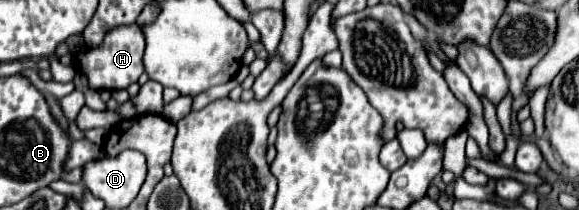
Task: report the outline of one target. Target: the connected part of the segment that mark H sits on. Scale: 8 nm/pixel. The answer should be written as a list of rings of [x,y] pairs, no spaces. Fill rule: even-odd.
[[[127,25],[117,27],[115,31],[109,31],[103,45],[85,53],[79,53],[75,57],[75,67],[81,67],[87,77],[89,85],[93,89],[127,89],[129,83],[137,81],[143,73],[143,49],[145,49],[145,37],[141,35],[141,27]]]

